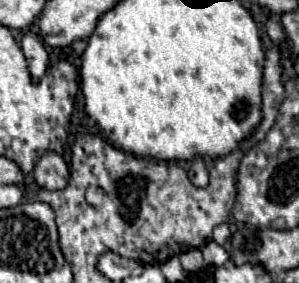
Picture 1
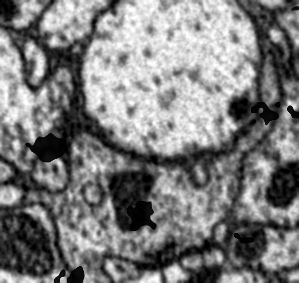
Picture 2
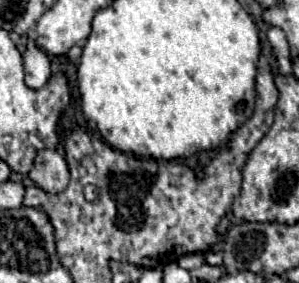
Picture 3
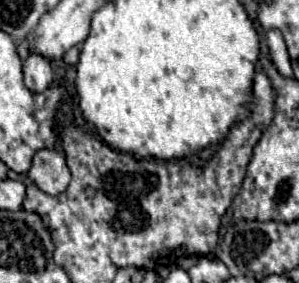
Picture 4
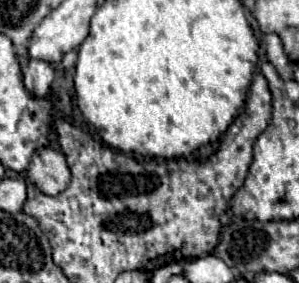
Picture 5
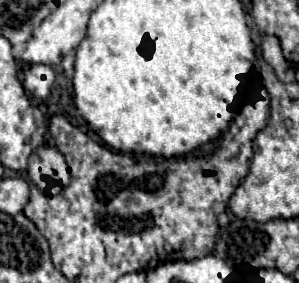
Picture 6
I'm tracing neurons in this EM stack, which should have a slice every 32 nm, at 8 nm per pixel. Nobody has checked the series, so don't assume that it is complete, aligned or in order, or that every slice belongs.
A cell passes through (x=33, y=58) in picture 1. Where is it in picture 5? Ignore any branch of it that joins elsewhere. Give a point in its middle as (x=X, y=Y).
(x=39, y=76)

